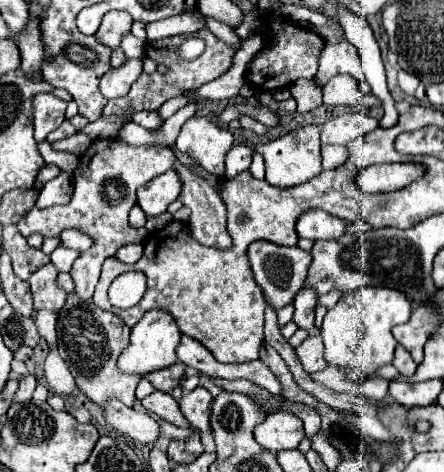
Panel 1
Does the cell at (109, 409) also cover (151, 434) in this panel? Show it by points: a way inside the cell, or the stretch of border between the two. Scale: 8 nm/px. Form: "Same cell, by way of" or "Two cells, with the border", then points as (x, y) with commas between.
Same cell, by way of (128, 426)

